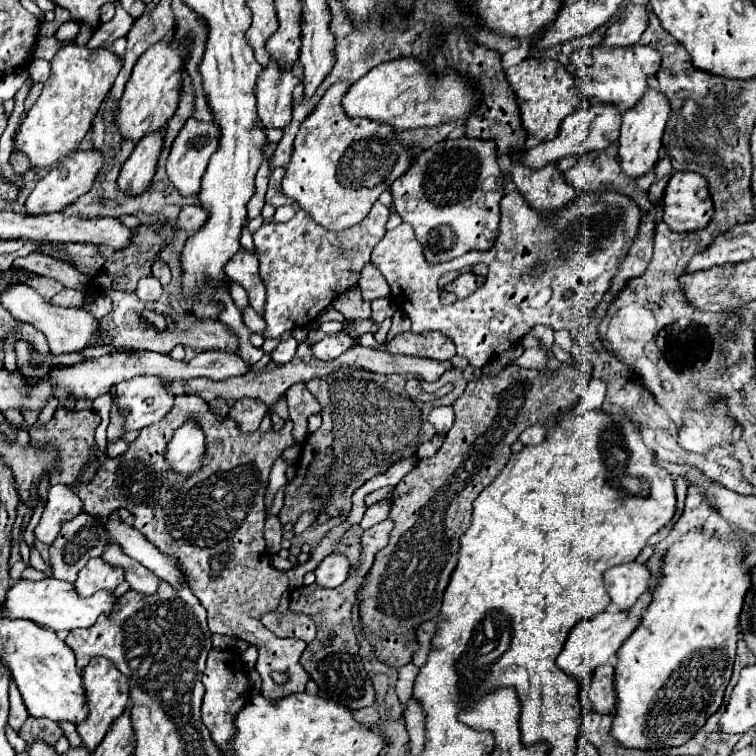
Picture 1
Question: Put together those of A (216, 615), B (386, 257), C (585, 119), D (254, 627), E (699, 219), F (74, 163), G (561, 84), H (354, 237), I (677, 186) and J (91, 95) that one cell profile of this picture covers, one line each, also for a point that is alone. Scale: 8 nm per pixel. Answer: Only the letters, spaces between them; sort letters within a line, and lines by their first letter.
A D
B
C
E I
F
G
H
J

